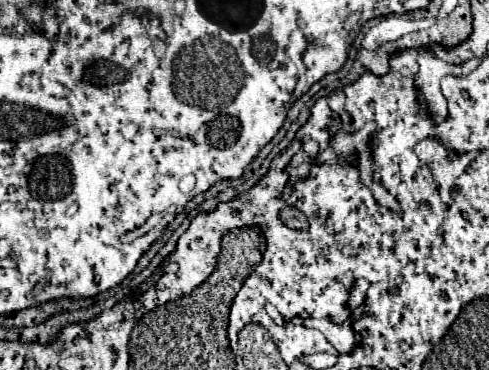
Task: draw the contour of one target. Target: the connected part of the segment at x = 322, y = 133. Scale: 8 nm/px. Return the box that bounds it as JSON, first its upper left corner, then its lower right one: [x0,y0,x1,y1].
[297,97,340,151]

